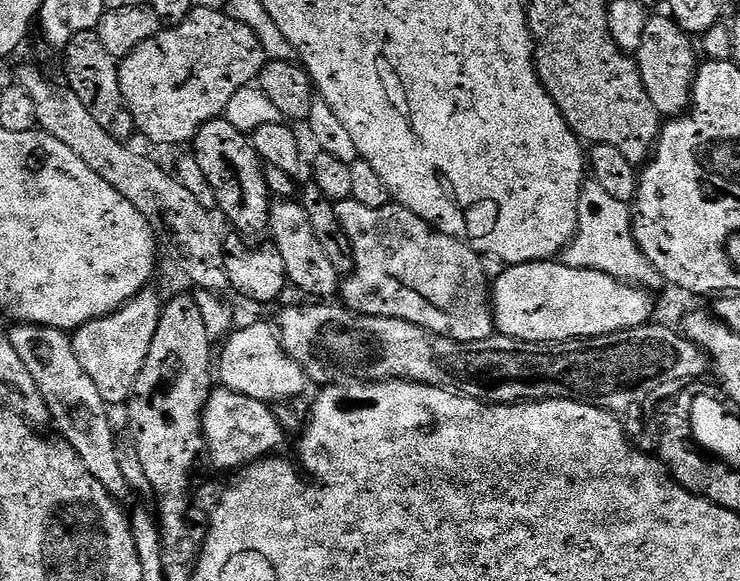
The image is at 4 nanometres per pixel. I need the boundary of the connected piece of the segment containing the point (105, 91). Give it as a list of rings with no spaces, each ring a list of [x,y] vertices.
[[[96,31],[83,32],[73,38],[67,46],[62,49],[64,56],[64,76],[67,87],[71,88],[74,94],[78,96],[79,101],[90,110],[90,115],[110,134],[111,138],[118,139],[123,142],[131,141],[131,136],[137,135],[136,123],[130,114],[130,110],[124,105],[122,98],[122,86],[120,85],[120,65],[118,61],[112,57],[110,50],[106,50],[106,46],[102,46],[102,38],[98,38]]]

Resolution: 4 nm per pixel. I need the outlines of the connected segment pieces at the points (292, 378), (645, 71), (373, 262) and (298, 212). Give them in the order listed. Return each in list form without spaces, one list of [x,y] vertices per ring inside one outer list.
[[[271,323],[268,324],[248,324],[245,328],[237,327],[223,341],[222,347],[224,349],[221,352],[219,349],[218,352],[219,383],[232,392],[240,392],[246,398],[254,398],[265,402],[289,400],[295,396],[305,395],[309,391],[307,388],[310,388],[308,376],[302,370],[302,366],[298,366],[298,362],[294,362],[294,358],[290,358],[286,354],[286,350],[280,344],[279,331]]]
[[[649,15],[642,33],[642,46],[638,46],[634,59],[642,74],[642,86],[646,86],[646,94],[650,94],[650,102],[654,102],[661,117],[675,118],[684,115],[691,105],[698,59],[692,49],[693,37],[678,27],[671,15],[663,15]]]
[[[343,200],[335,204],[336,217],[354,246],[356,271],[346,280],[346,292],[352,295],[351,303],[358,306],[364,316],[398,318],[414,326],[422,326],[436,336],[445,336],[458,342],[482,342],[496,332],[492,316],[490,276],[484,273],[485,261],[480,253],[458,238],[447,236],[430,227],[418,214],[406,210],[395,202],[386,206],[362,206],[357,200]]]
[[[299,199],[276,200],[270,210],[270,218],[268,219],[268,232],[270,233],[271,243],[275,244],[276,249],[282,254],[282,262],[286,265],[286,274],[288,275],[289,285],[306,295],[312,296],[308,298],[332,298],[336,291],[341,291],[342,278],[338,274],[338,270],[334,270],[334,265],[328,261],[328,257],[324,252],[322,245],[318,242],[318,238],[314,235],[314,226],[310,226],[310,214],[306,214],[303,203]]]

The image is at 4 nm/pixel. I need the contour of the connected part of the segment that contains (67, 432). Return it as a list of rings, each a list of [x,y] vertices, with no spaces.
[[[13,323],[7,329],[10,346],[22,358],[26,370],[30,370],[30,378],[38,386],[38,394],[48,407],[51,427],[56,427],[59,435],[82,458],[90,474],[106,486],[106,490],[121,502],[133,495],[131,486],[118,467],[118,435],[112,429],[110,406],[102,398],[98,386],[94,386],[94,378],[82,370],[82,362],[78,362],[78,354],[74,354],[72,336],[65,329],[51,328],[41,324]]]

